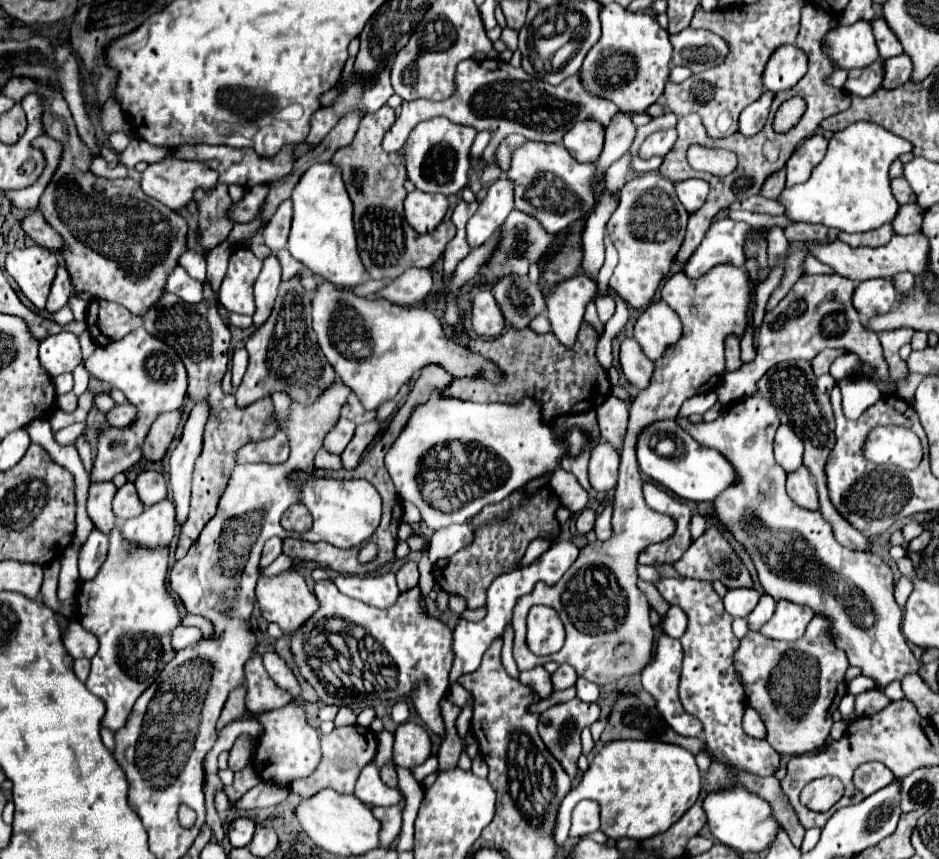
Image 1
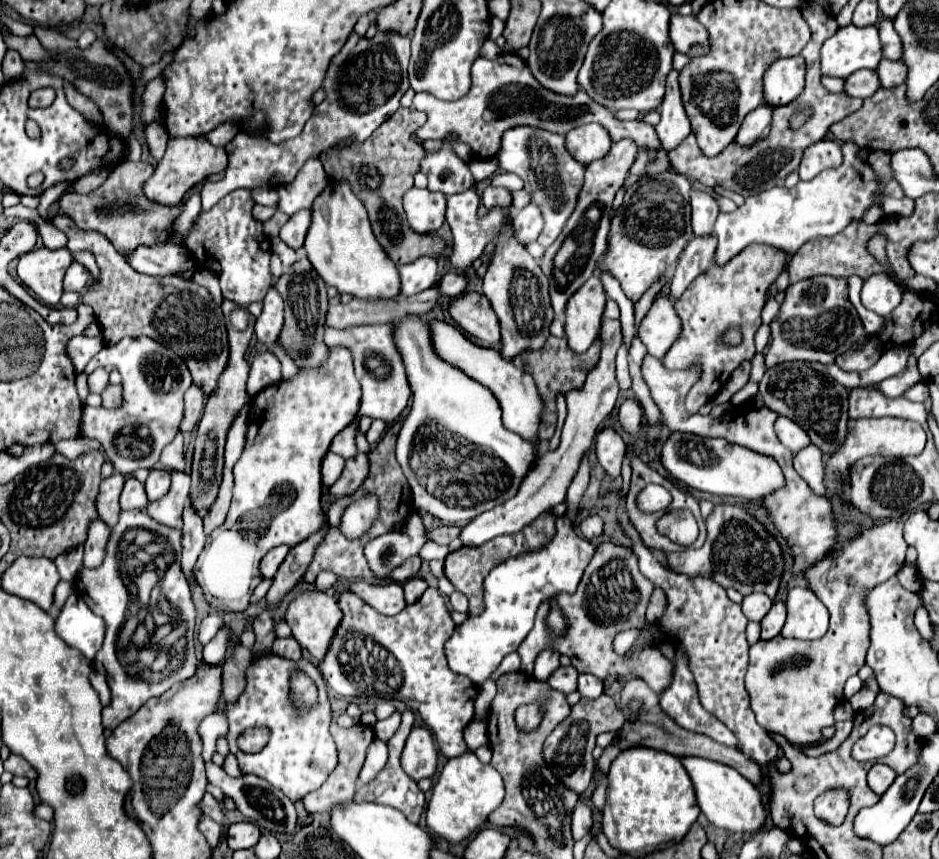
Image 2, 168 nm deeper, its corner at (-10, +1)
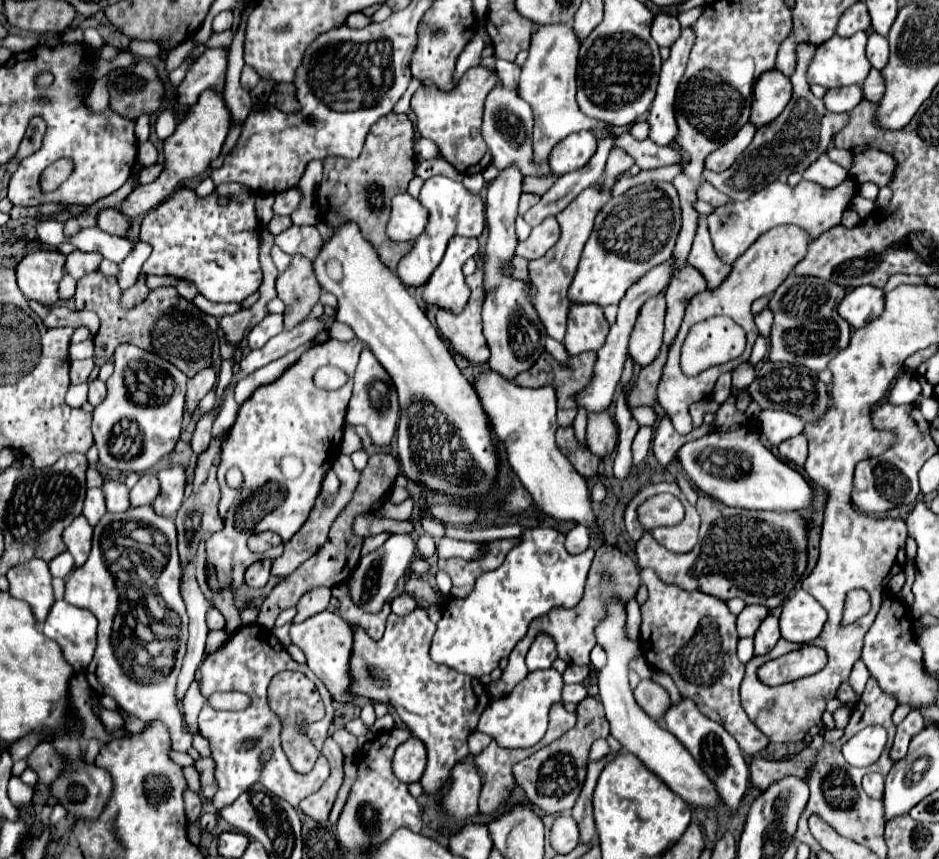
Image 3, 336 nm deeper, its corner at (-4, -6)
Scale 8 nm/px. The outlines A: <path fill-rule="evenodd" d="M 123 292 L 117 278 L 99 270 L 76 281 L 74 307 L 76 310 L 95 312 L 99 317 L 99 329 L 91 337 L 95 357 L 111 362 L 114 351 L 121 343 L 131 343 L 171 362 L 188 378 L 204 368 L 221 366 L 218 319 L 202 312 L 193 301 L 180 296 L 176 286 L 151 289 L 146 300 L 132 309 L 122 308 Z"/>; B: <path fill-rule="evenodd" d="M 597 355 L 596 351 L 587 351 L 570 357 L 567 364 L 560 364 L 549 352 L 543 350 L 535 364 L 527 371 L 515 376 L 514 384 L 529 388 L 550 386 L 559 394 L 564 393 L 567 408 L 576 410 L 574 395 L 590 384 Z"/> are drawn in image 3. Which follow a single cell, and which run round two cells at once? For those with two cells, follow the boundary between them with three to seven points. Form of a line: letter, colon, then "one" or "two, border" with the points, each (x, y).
A: one
B: one

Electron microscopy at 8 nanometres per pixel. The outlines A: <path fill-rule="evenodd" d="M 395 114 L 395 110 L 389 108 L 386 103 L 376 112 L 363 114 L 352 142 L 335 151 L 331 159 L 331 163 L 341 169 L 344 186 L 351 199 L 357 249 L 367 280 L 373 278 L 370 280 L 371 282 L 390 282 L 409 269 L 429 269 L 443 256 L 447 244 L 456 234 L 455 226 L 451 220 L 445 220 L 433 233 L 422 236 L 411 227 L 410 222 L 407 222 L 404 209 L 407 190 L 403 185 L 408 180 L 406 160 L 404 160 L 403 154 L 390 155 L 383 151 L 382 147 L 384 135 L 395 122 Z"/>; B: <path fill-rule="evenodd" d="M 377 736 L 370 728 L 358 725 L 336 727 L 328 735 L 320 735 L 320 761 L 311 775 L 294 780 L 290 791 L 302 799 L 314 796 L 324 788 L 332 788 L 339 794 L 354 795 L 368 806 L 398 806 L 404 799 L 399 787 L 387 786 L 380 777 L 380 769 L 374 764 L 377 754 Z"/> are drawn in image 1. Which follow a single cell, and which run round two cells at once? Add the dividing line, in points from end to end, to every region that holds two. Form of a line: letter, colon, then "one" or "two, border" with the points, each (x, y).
A: one
B: two, border (373, 762), (371, 761), (360, 772), (353, 789), (354, 794)

